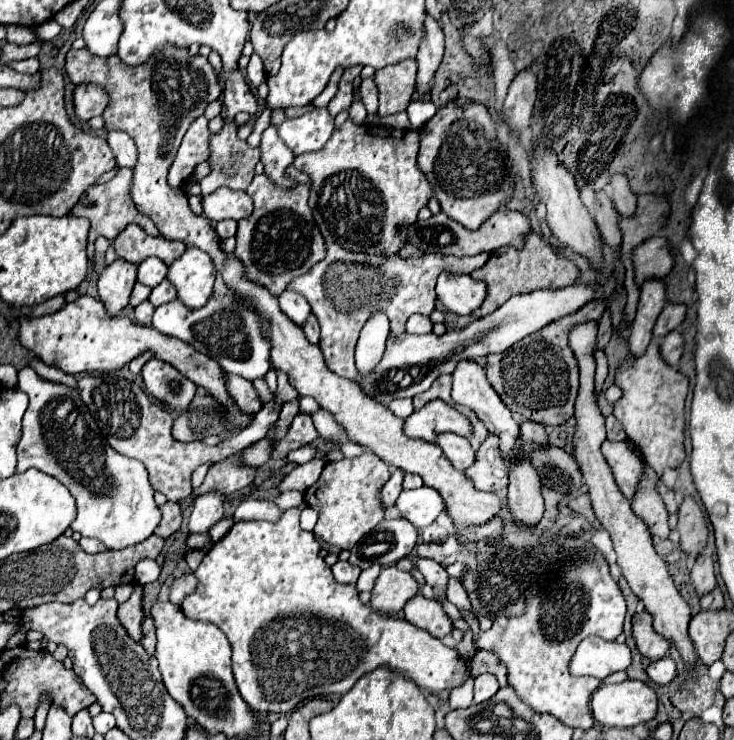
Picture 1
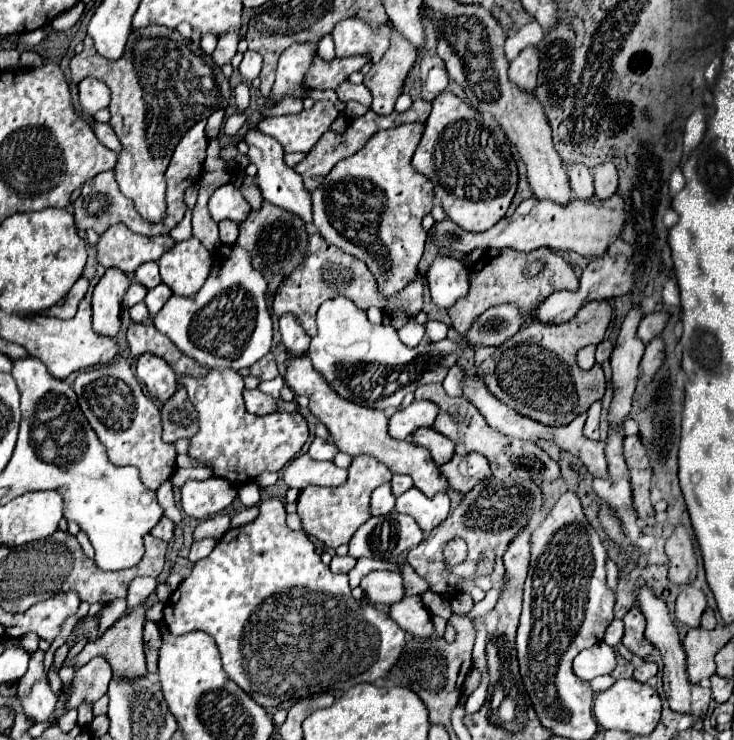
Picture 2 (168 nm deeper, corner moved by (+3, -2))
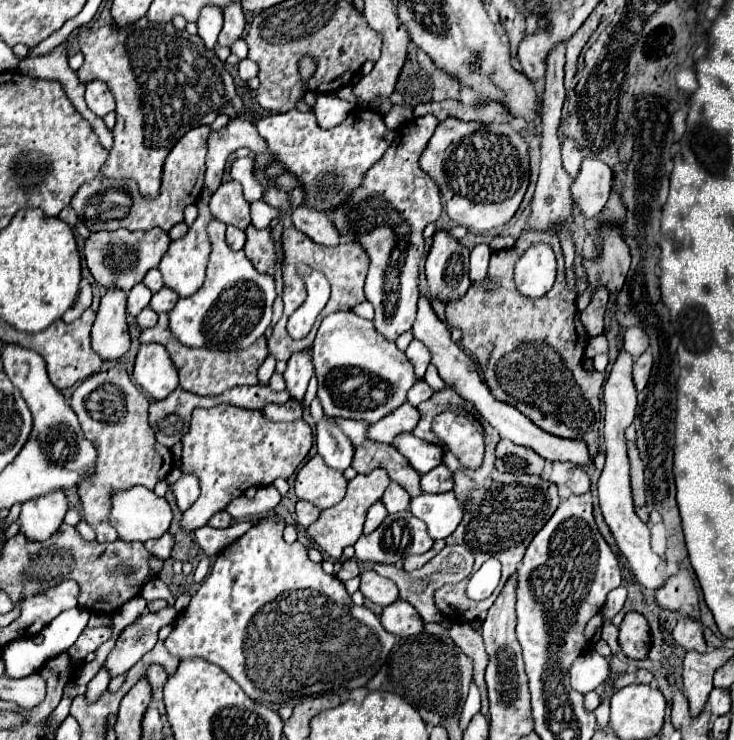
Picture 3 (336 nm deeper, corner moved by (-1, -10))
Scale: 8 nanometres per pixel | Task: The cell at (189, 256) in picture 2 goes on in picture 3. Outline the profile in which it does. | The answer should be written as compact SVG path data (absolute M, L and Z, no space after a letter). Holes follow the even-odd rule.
M209 192L201 194L200 200L197 203L197 220L193 222L193 226L189 226L189 230L187 230L187 234L183 238L171 240L167 254L159 262L159 270L163 274L165 286L171 288L171 290L175 290L179 296L191 296L191 294L195 294L195 290L199 290L199 286L203 284L203 278L205 278L207 258L209 258L209 252L211 252L211 244L207 242L207 232L205 232L207 222L211 218L208 207L210 198L211 194Z

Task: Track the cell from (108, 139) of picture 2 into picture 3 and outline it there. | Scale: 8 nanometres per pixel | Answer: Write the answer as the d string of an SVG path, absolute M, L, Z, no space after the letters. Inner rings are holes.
M65 42L59 44L59 46L55 46L49 54L35 56L35 58L31 58L31 56L23 58L23 60L19 62L17 70L19 70L21 74L31 76L31 78L41 78L41 80L55 80L55 82L59 82L59 84L63 86L67 98L71 100L71 104L81 112L81 116L83 116L85 120L91 122L95 134L99 136L101 146L107 148L107 150L111 148L111 142L113 142L111 132L107 130L105 122L103 122L99 116L95 116L95 114L87 108L85 98L83 98L83 94L85 94L85 84L79 80L77 72L73 72L73 70L69 68L69 64L67 64L67 44L65 44Z

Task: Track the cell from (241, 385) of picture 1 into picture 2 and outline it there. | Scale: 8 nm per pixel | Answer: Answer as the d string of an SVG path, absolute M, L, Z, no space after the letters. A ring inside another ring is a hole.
M245 390L243 398L245 398L245 408L251 414L271 414L275 410L275 400L263 394L261 390Z

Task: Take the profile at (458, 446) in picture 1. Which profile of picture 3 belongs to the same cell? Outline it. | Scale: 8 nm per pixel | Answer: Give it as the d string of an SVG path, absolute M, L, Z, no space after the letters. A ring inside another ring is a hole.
M405 432L405 434L397 434L393 438L393 446L407 458L407 462L419 472L425 474L429 470L433 470L435 466L441 464L443 460L443 450L435 444L423 442L421 438L415 438L413 434Z

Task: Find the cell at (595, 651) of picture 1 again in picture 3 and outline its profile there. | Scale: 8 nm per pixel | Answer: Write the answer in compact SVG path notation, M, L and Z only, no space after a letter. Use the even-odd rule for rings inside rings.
M585 652L571 664L571 688L579 690L581 694L587 694L595 690L601 682L607 680L609 674L609 662L597 654L597 652Z

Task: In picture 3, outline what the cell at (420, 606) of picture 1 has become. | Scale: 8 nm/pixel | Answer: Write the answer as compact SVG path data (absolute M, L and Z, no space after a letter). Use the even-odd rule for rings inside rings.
M395 600L393 604L385 606L379 618L381 618L381 624L387 632L391 632L395 636L401 636L401 638L423 632L421 616L405 600Z

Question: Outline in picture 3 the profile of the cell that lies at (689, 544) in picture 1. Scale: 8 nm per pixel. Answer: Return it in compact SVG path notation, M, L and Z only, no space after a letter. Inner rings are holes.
M681 568L677 576L671 576L663 588L655 592L655 602L663 610L675 610L681 616L699 618L699 594L695 590L691 574Z

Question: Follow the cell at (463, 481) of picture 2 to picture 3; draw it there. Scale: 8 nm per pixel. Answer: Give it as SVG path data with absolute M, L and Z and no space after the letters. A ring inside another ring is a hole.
M439 464L437 468L421 476L421 492L439 494L447 490L453 490L453 482L451 482L451 472L445 464Z

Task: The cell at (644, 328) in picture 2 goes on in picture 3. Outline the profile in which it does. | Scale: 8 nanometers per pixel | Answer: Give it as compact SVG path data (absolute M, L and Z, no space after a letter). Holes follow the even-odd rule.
M627 328L623 336L623 350L629 352L633 358L639 358L649 346L649 336L639 328Z

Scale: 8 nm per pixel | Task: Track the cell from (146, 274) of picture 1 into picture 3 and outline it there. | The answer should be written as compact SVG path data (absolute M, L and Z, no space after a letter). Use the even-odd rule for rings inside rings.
M157 268L149 270L149 272L147 272L147 276L145 276L145 280L143 280L143 284L145 284L149 290L153 290L153 292L161 290L161 288L163 288L163 278L161 278L161 272L159 272Z

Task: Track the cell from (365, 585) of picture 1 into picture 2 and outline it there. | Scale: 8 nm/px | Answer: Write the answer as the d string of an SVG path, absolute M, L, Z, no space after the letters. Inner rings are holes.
M359 558L357 560L357 566L349 572L349 580L351 580L351 586L357 588L359 582L373 570L390 570L399 573L400 565L402 564L400 559L398 562L391 562L384 560L373 560L373 558Z

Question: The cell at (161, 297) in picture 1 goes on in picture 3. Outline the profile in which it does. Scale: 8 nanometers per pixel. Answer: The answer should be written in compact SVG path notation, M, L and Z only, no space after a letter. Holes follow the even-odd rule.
M163 286L159 292L153 294L149 306L151 306L157 314L161 314L161 312L171 312L173 306L177 304L177 300L179 300L179 294L173 292L171 288L165 288L165 286Z

